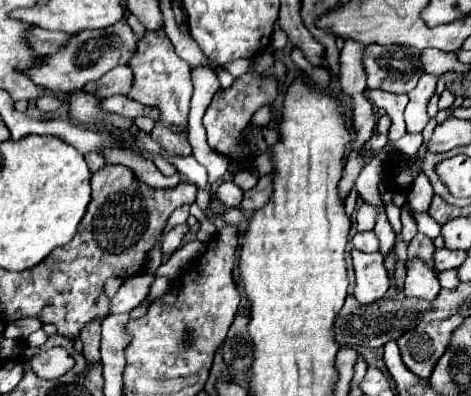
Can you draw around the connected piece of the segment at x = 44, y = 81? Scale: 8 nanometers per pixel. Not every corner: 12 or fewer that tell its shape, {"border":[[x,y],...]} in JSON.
{"border":[[125,19],[75,33],[27,71],[67,95],[127,65],[139,37]]}

